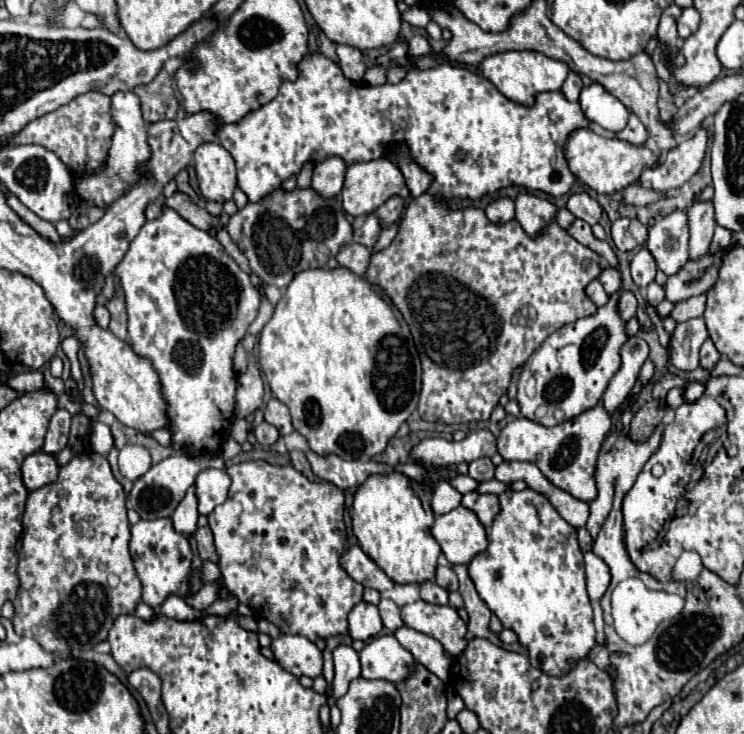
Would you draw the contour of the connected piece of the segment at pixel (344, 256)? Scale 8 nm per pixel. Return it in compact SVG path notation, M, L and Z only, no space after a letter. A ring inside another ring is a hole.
M347 244L347 246L341 248L341 252L337 256L339 266L351 270L357 276L365 274L365 270L369 266L369 260L371 260L371 250L363 248L361 244Z

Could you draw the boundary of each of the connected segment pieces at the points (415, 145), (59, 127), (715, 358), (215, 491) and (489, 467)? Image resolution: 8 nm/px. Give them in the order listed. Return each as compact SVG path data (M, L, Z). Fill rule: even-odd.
M309 52L303 56L303 60L297 64L297 78L291 82L291 80L285 80L279 88L279 94L269 102L265 104L263 108L259 108L259 112L253 112L251 116L247 116L247 120L243 120L243 124L229 124L227 128L221 128L219 134L217 134L217 144L221 144L235 160L237 164L237 186L247 194L249 202L259 202L263 200L265 196L273 194L287 178L291 176L297 176L297 172L301 172L301 168L311 162L313 166L323 162L325 158L329 156L339 156L345 160L347 166L355 164L355 162L369 162L369 160L377 160L377 158L387 158L391 148L397 146L397 144L405 144L409 148L409 156L425 170L433 176L433 182L427 190L427 194L431 194L433 198L441 200L441 202L447 202L447 200L463 200L463 198L469 198L469 200L479 200L483 198L485 194L491 194L491 192L497 192L501 188L507 188L507 186L521 186L521 188L527 188L529 192L543 192L543 194L549 194L549 196L563 196L565 192L569 192L569 188L575 184L575 176L571 176L569 168L567 168L567 162L565 162L565 156L563 156L563 148L565 148L565 142L567 142L567 136L575 130L575 128L583 128L587 126L587 118L583 116L581 112L581 106L579 102L567 102L563 98L561 92L543 92L543 94L537 94L535 96L535 102L531 106L523 106L523 104L517 104L517 102L511 102L507 100L503 94L499 94L495 90L495 86L485 80L481 74L475 74L471 72L469 68L465 66L459 66L459 64L449 64L449 62L439 62L437 66L433 68L417 68L417 66L411 66L405 74L405 78L399 82L399 84L381 84L381 86L369 86L365 82L353 82L349 78L343 76L341 68L329 60L327 56L323 56L321 52ZM457 152L465 152L465 158L459 160L457 158Z
M87 92L57 108L55 112L49 112L47 116L41 116L39 120L27 124L27 128L23 128L23 132L13 138L13 144L41 144L53 150L69 170L85 168L85 172L91 174L91 170L107 158L111 136L113 128L109 116L109 96L101 92Z
M707 338L705 344L703 344L703 348L701 348L701 368L713 370L719 360L721 360L721 354L719 354L717 348L713 346L713 342Z
M217 468L203 470L195 480L195 488L199 496L199 514L207 516L213 512L215 506L223 504L227 500L229 486L231 486L231 478L225 470L217 470Z
M479 458L479 460L473 460L469 464L469 476L475 478L477 482L483 482L483 480L491 480L495 474L495 466L489 458Z

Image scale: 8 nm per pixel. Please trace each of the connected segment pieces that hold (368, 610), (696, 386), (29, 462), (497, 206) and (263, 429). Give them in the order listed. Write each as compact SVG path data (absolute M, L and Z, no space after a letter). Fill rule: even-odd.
M361 602L349 612L349 636L353 640L369 642L377 638L381 630L383 630L383 624L381 624L377 606Z
M687 382L683 386L683 400L687 404L695 404L703 396L703 390L705 390L703 384L699 384L699 382Z
M35 452L35 454L27 456L21 466L21 478L29 492L55 482L57 472L59 472L59 468L57 468L55 456L49 456L43 452Z
M501 198L501 200L495 200L487 206L485 210L487 218L495 224L505 224L509 220L515 218L515 204L511 198Z
M261 422L261 424L255 426L255 438L257 438L259 444L271 446L271 444L275 444L275 440L279 438L279 432L277 432L275 426L271 426L271 424L267 424L267 422Z

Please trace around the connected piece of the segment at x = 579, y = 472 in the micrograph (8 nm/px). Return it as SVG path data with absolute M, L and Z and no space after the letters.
M603 402L553 428L547 428L539 422L521 416L505 424L501 436L497 438L497 450L503 456L503 460L527 460L537 464L537 468L551 484L555 484L557 488L569 492L579 500L593 502L597 498L597 482L595 482L597 458L609 428L611 428L611 414L605 410Z

